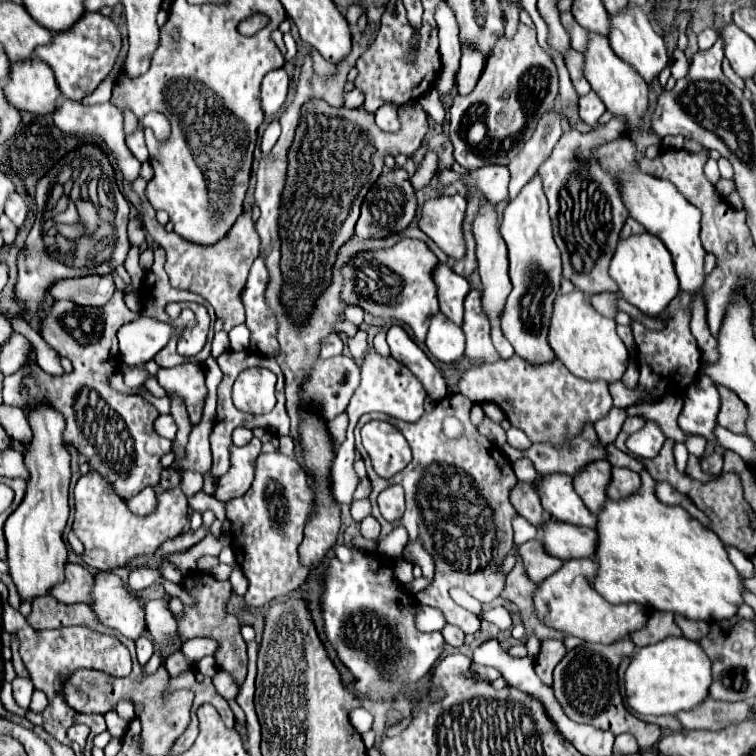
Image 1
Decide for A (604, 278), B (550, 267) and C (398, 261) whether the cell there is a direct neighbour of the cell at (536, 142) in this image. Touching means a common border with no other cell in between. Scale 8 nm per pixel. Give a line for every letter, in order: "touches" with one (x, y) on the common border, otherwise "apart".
A: touches (551, 152)
B: touches (522, 187)
C: apart

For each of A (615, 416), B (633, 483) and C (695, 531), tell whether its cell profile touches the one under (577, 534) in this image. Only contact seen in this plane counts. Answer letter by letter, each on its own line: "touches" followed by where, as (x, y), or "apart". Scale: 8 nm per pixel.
A: apart
B: apart
C: touches (597, 542)

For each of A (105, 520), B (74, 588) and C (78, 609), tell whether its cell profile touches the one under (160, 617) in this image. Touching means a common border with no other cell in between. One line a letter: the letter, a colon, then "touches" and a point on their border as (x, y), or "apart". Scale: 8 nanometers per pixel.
A: apart
B: apart
C: apart

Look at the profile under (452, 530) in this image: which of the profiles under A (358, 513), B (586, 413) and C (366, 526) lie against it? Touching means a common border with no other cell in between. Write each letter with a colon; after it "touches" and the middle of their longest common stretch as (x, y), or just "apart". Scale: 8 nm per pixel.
A: touches (371, 505)
B: touches (466, 397)
C: touches (379, 523)

